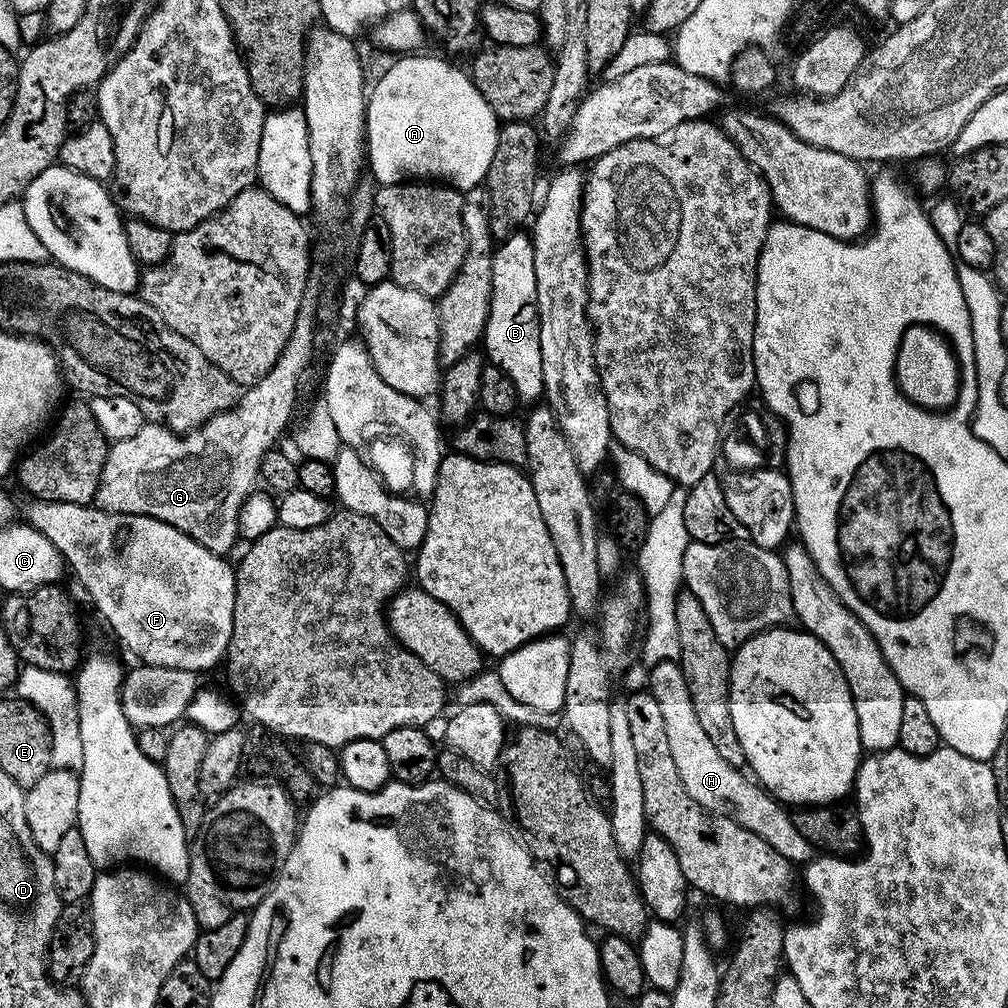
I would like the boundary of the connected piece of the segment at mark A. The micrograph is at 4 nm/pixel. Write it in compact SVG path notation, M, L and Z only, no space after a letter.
M404 54L396 58L392 65L380 76L380 81L376 85L371 85L370 95L367 97L367 125L366 125L366 168L372 171L372 176L376 179L377 185L382 184L403 184L415 178L420 182L443 182L457 190L467 190L481 187L490 170L490 162L494 162L494 150L500 141L501 125L496 119L494 110L482 98L482 94L472 83L471 75L460 68L455 68L452 64L447 64L444 60L439 60L436 56L420 56L422 54Z

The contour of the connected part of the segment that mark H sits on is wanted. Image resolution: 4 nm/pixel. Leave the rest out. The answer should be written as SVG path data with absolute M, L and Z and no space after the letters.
M675 660L658 662L651 665L648 671L647 691L651 692L654 702L658 702L658 707L662 710L662 722L666 729L666 739L670 746L670 755L674 758L674 766L678 769L678 778L682 778L682 786L686 786L686 794L698 802L707 812L713 816L731 817L737 824L742 825L746 830L758 834L762 842L774 846L782 858L795 862L803 866L813 859L814 849L806 838L802 838L798 826L794 826L789 809L781 801L777 800L771 792L765 790L755 779L749 778L741 769L730 766L726 758L718 755L718 750L710 743L710 738L703 732L702 726L698 722L694 711L694 702L690 702L690 689L686 686L686 678L682 678L682 670Z

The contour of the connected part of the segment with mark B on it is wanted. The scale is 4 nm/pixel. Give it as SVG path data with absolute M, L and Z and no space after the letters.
M521 230L495 245L492 254L492 297L482 337L483 351L491 363L496 364L514 382L517 401L539 401L544 395L542 357L539 350L539 314L536 312L536 288L534 272L534 246L531 235Z

